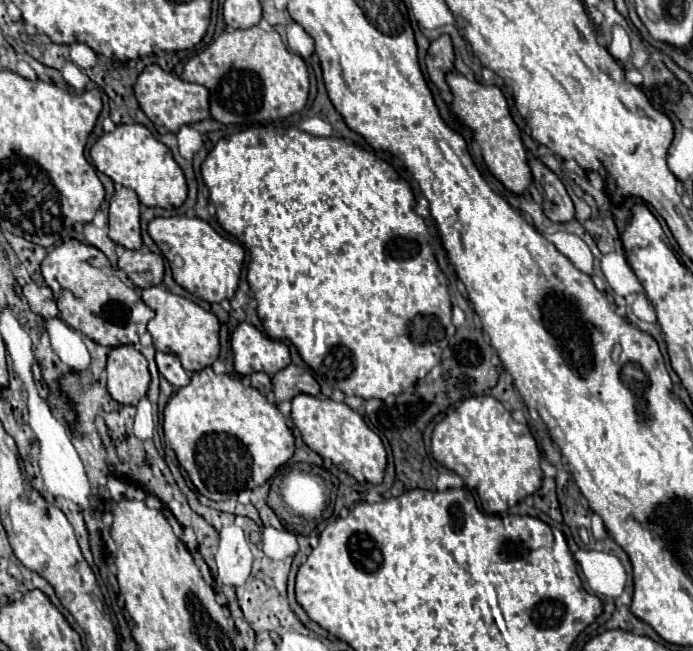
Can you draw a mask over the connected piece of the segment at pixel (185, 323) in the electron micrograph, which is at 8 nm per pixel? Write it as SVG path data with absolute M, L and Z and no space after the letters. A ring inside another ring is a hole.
M161 286L145 288L141 292L141 298L155 312L153 320L149 320L149 324L147 324L147 332L151 334L153 346L157 350L177 356L181 366L189 372L203 370L203 368L211 366L213 360L217 360L217 356L219 356L219 336L217 336L219 320L215 314L203 310L189 298L171 294L169 290L165 290Z

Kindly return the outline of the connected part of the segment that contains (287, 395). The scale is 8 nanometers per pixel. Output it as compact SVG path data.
M289 364L287 368L279 370L273 378L273 392L275 392L275 402L283 400L293 400L297 394L319 394L319 384L315 378L307 372L307 368Z

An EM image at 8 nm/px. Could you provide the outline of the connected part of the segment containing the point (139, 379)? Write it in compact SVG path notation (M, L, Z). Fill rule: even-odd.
M117 346L107 354L107 390L119 402L135 406L149 388L145 356L133 346Z

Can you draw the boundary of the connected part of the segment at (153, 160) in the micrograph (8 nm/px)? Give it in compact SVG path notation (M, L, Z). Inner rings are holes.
M119 124L113 132L103 134L89 150L93 166L113 182L131 188L145 206L179 208L187 198L183 170L173 160L171 150L161 144L143 124Z

